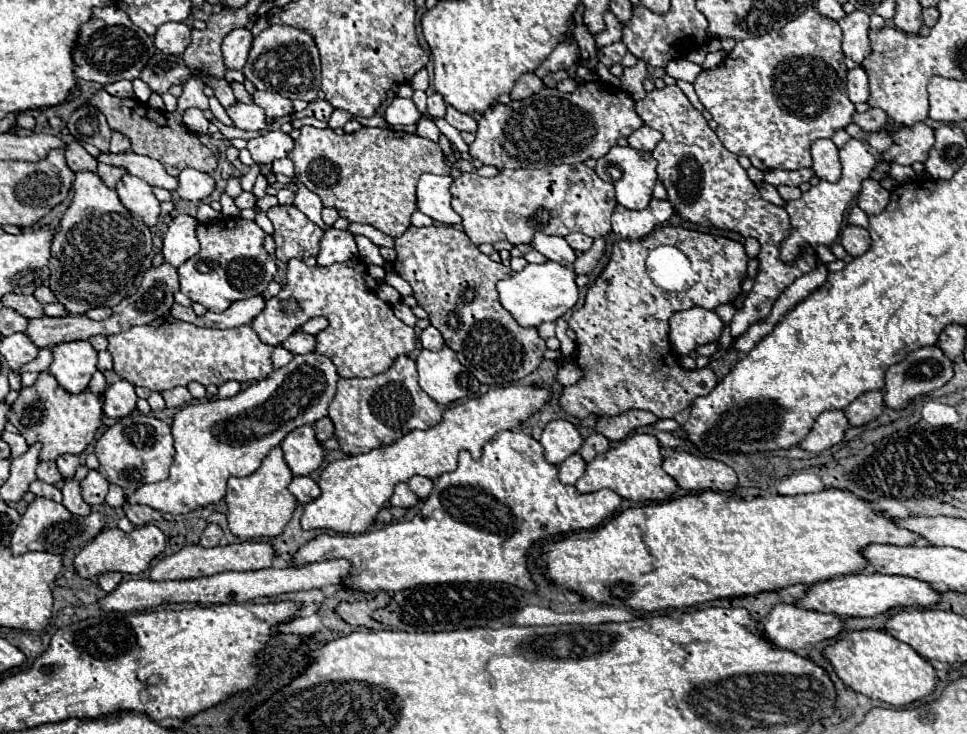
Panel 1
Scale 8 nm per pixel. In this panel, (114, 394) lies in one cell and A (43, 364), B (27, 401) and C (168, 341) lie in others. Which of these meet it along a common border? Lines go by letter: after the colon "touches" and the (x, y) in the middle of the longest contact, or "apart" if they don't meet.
A: apart
B: touches (103, 405)
C: touches (129, 382)

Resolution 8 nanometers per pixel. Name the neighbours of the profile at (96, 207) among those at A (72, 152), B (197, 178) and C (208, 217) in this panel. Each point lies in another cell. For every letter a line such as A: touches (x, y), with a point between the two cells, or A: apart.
A: touches (84, 170)
B: apart
C: apart

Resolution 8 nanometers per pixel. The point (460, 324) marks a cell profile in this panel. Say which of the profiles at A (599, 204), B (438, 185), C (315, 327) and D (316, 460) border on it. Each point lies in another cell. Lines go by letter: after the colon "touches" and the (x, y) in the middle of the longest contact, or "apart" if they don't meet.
A: touches (469, 238)
B: touches (443, 224)
C: apart
D: apart

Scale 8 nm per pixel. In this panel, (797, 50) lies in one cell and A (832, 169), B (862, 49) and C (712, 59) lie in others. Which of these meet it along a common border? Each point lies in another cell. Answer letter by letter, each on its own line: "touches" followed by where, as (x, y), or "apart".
A: touches (812, 144)
B: touches (842, 38)
C: touches (717, 65)

